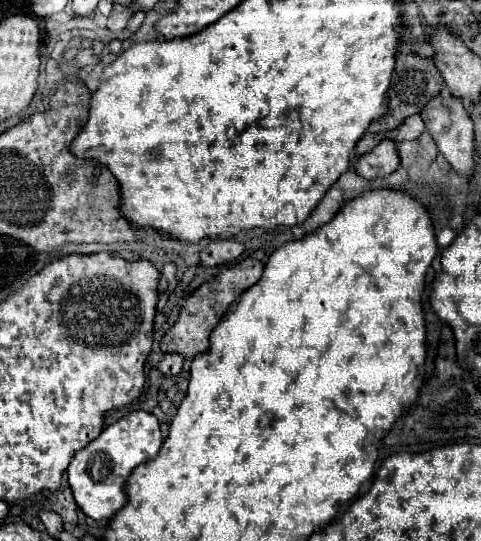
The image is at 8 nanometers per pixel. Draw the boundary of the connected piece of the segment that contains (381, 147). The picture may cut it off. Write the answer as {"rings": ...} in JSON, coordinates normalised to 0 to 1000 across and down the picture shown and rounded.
{"rings":[[[798,259],[744,296],[740,318],[757,329],[790,329],[819,318],[827,303],[832,303],[832,292],[827,292],[823,266],[815,259]]]}

